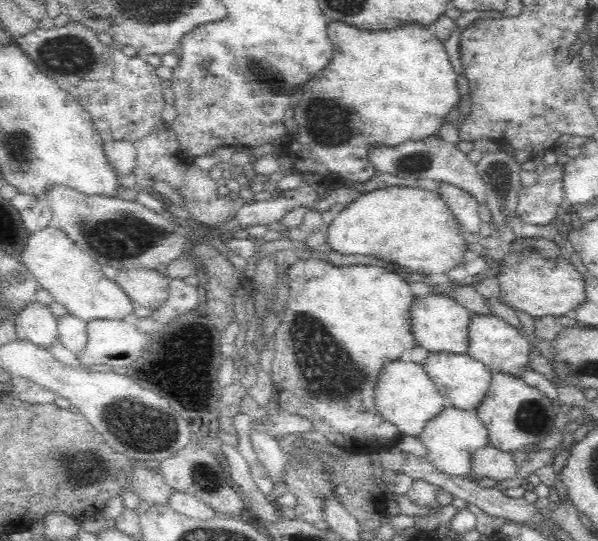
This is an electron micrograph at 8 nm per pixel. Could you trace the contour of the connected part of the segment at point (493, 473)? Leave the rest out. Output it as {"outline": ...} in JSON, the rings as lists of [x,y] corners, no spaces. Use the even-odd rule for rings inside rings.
{"outline":[[[492,446],[478,450],[473,455],[473,474],[492,480],[512,480],[518,476],[519,467],[510,453],[500,451]]]}

